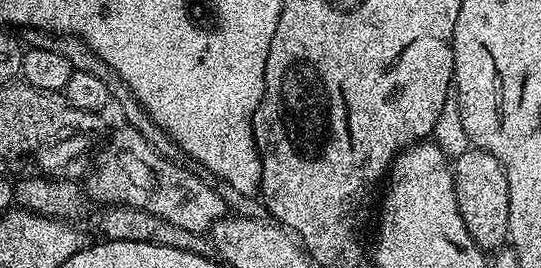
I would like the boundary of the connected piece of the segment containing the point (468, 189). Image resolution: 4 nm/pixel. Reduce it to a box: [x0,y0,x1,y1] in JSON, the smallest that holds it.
[454,148,509,252]

